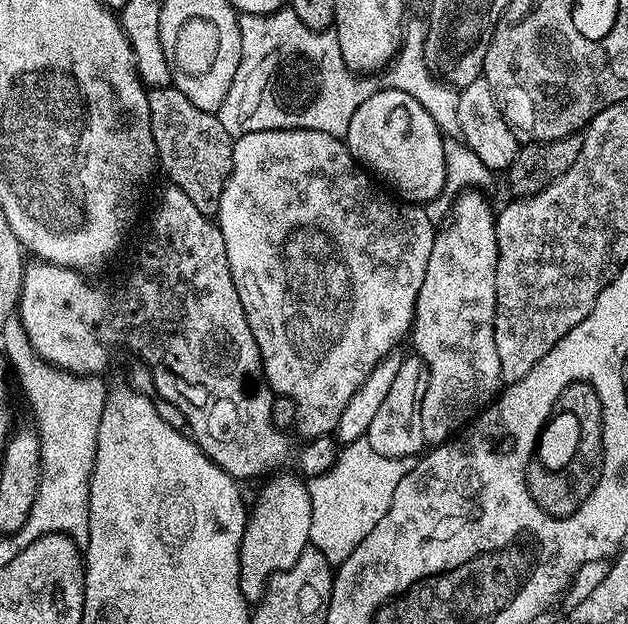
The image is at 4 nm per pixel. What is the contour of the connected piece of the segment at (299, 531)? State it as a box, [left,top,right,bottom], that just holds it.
[239,470,311,602]

